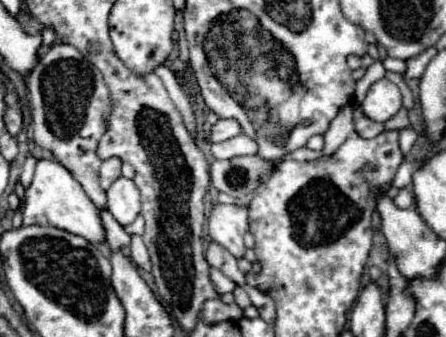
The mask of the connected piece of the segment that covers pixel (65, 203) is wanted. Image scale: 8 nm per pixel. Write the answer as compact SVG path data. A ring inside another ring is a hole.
M42 159L36 163L36 173L30 189L26 191L26 207L24 207L24 225L46 225L46 227L58 227L62 231L68 231L72 235L84 237L86 241L98 245L106 241L106 231L102 227L100 211L88 195L84 193L82 185L74 181L68 169L64 169L58 161Z

